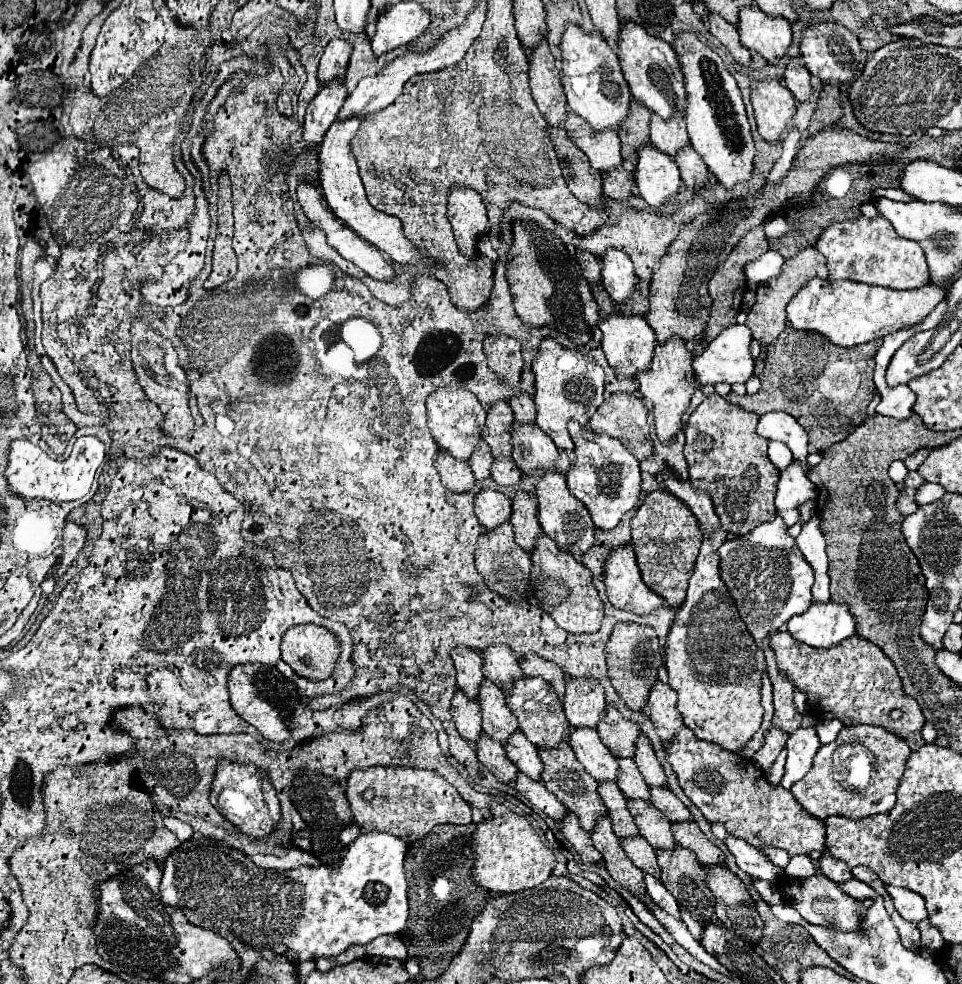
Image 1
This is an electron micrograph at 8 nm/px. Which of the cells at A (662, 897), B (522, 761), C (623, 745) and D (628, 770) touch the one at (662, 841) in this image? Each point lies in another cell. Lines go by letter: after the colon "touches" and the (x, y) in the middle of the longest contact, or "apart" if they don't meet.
A: apart
B: apart
C: apart
D: touches (638, 798)

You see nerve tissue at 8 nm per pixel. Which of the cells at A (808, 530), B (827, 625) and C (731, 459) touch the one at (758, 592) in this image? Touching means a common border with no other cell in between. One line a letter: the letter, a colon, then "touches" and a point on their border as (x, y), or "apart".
A: touches (810, 566)
B: touches (798, 614)
C: touches (757, 526)

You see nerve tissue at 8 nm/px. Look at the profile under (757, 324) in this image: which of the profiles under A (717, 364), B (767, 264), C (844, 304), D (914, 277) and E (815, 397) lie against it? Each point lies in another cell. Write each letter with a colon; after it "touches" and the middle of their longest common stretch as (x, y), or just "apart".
A: touches (749, 329)
B: touches (773, 276)
C: touches (797, 292)
D: touches (825, 260)
E: touches (777, 336)

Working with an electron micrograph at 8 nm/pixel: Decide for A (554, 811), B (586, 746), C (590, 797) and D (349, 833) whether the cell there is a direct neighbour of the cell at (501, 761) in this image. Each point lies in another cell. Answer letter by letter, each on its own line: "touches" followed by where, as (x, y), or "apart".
A: touches (514, 777)
B: apart
C: apart
D: apart

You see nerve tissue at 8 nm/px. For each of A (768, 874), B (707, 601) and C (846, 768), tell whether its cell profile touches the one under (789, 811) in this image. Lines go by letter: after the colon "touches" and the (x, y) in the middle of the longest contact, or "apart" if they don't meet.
A: touches (744, 839)
B: touches (709, 741)
C: touches (803, 808)

